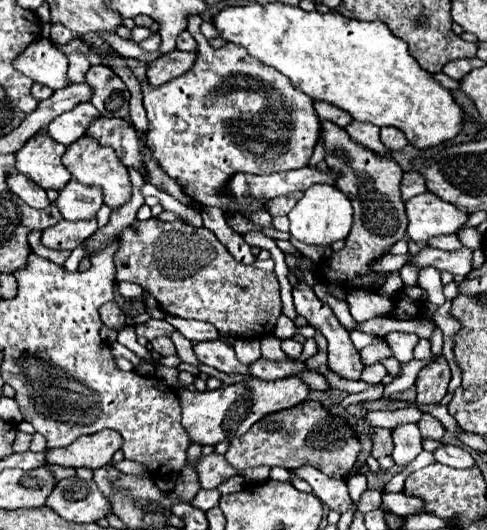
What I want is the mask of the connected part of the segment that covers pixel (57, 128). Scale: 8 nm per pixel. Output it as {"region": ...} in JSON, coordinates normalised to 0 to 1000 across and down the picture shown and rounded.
{"region":[[[158,196],[146,211],[133,211],[129,219],[117,219],[101,238],[97,238],[97,253],[129,272],[142,275],[146,268],[162,264],[175,253],[175,242],[187,234],[187,226],[203,219],[203,211],[191,204],[191,196]]]}

